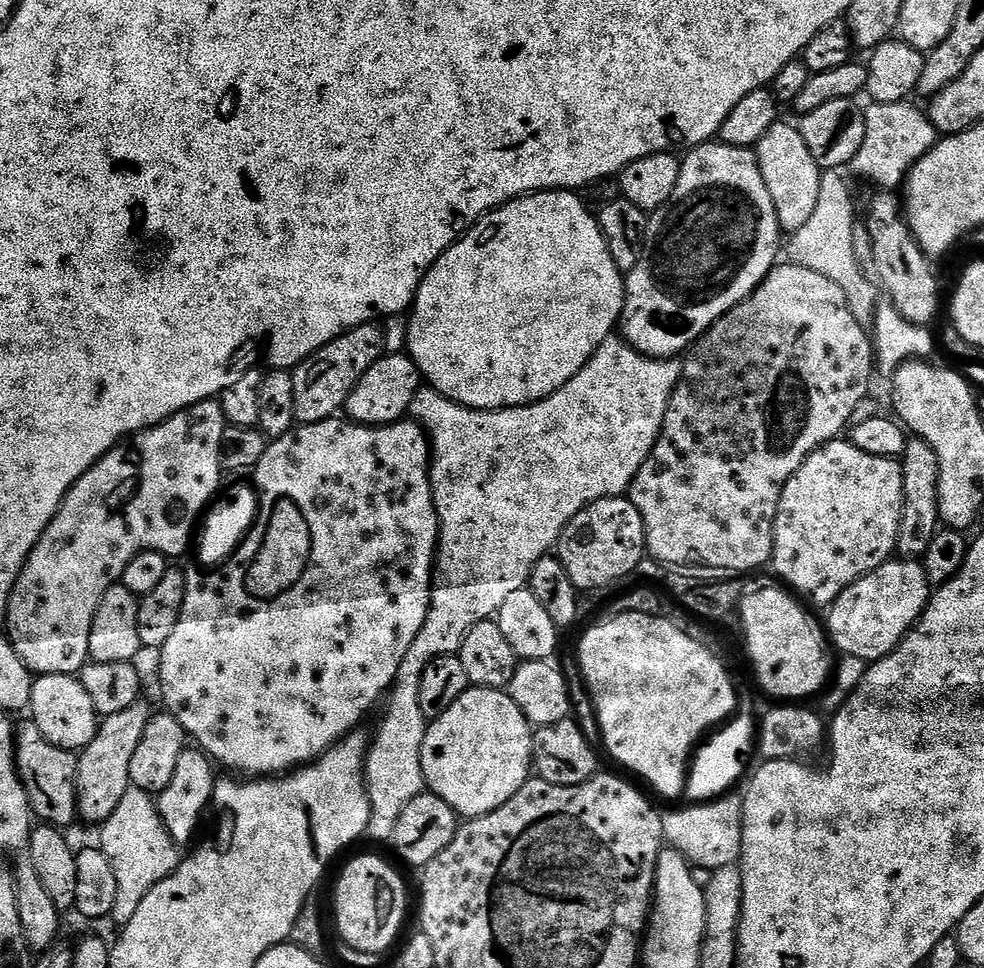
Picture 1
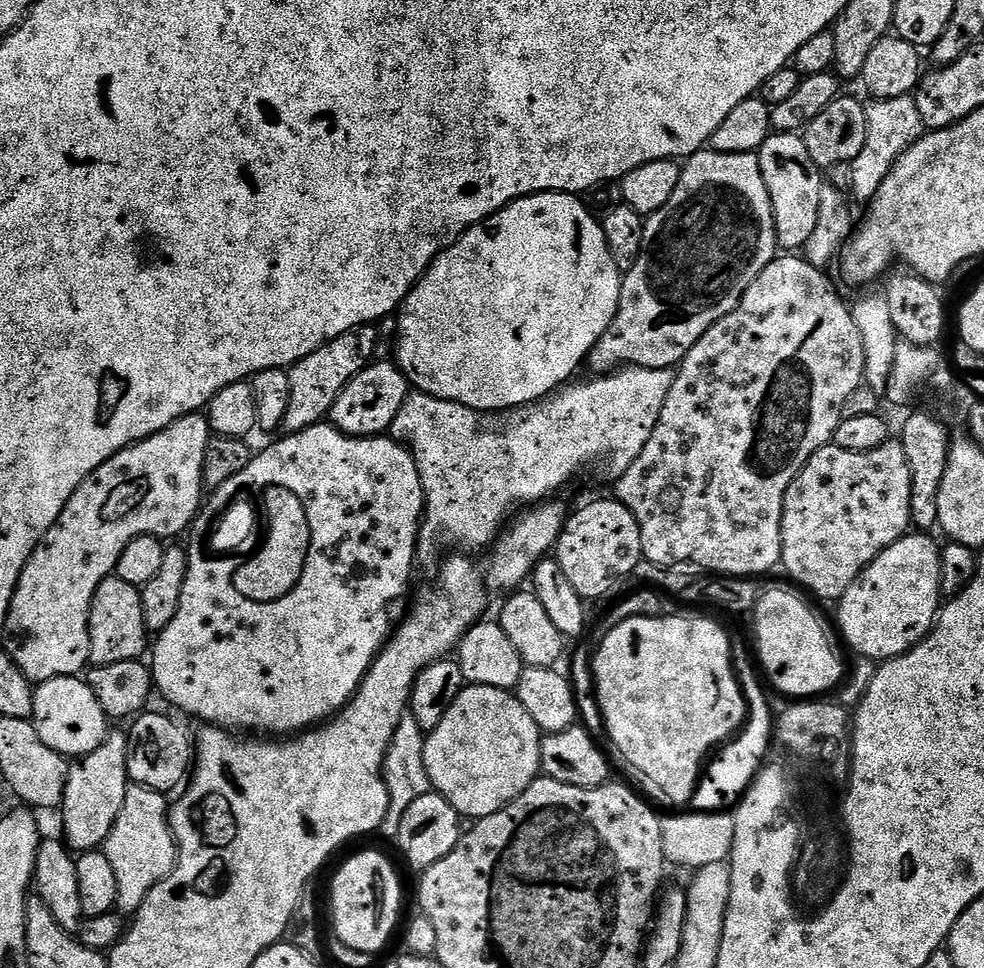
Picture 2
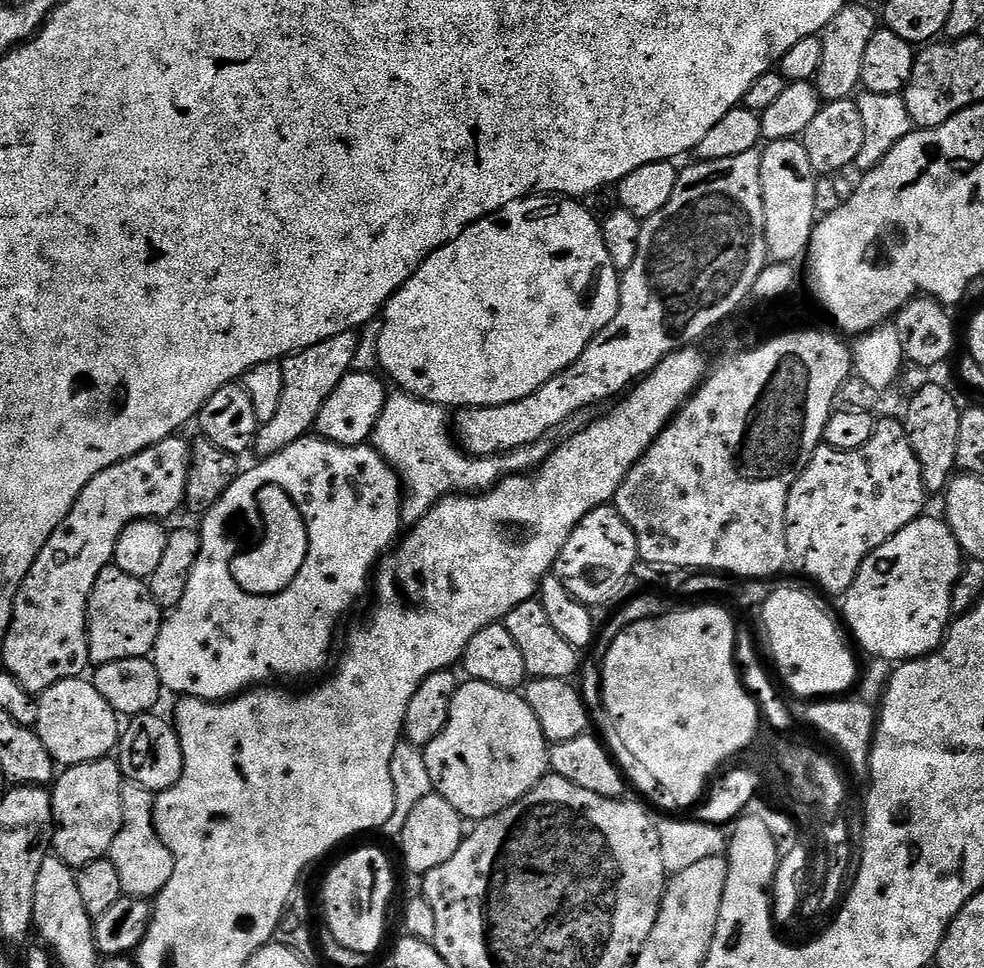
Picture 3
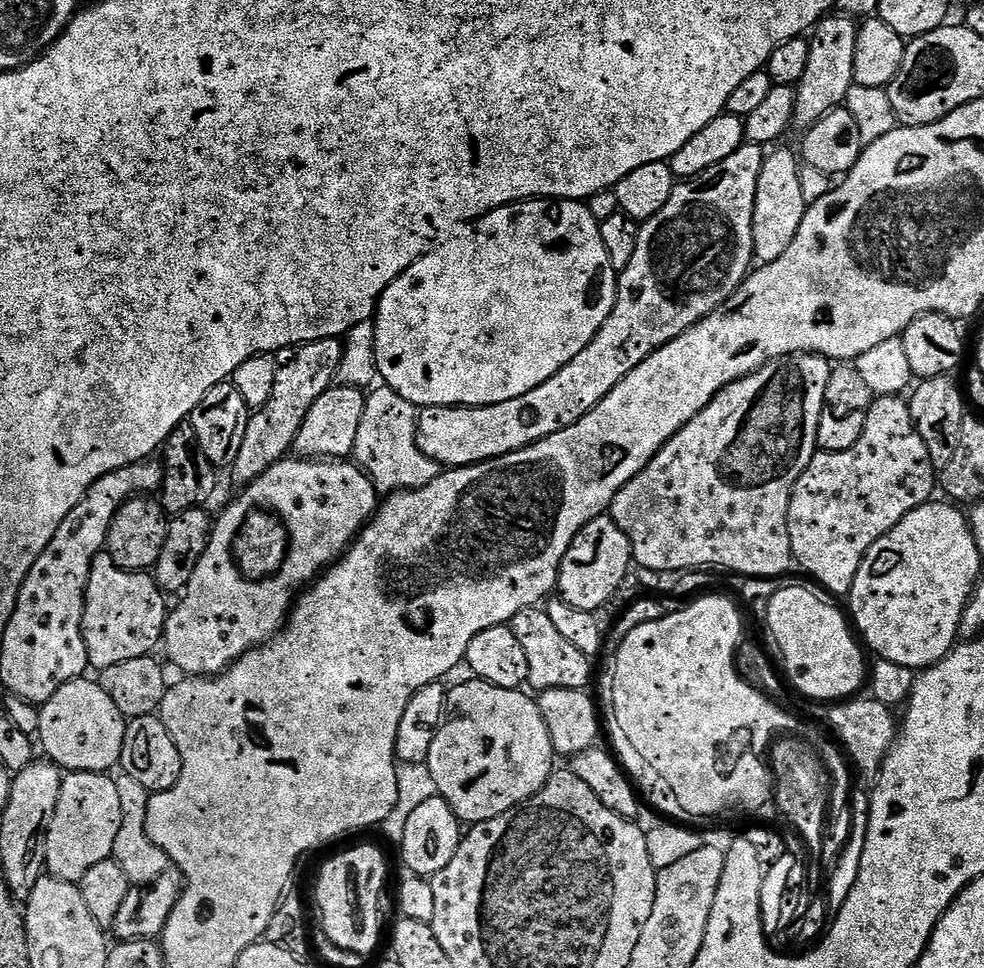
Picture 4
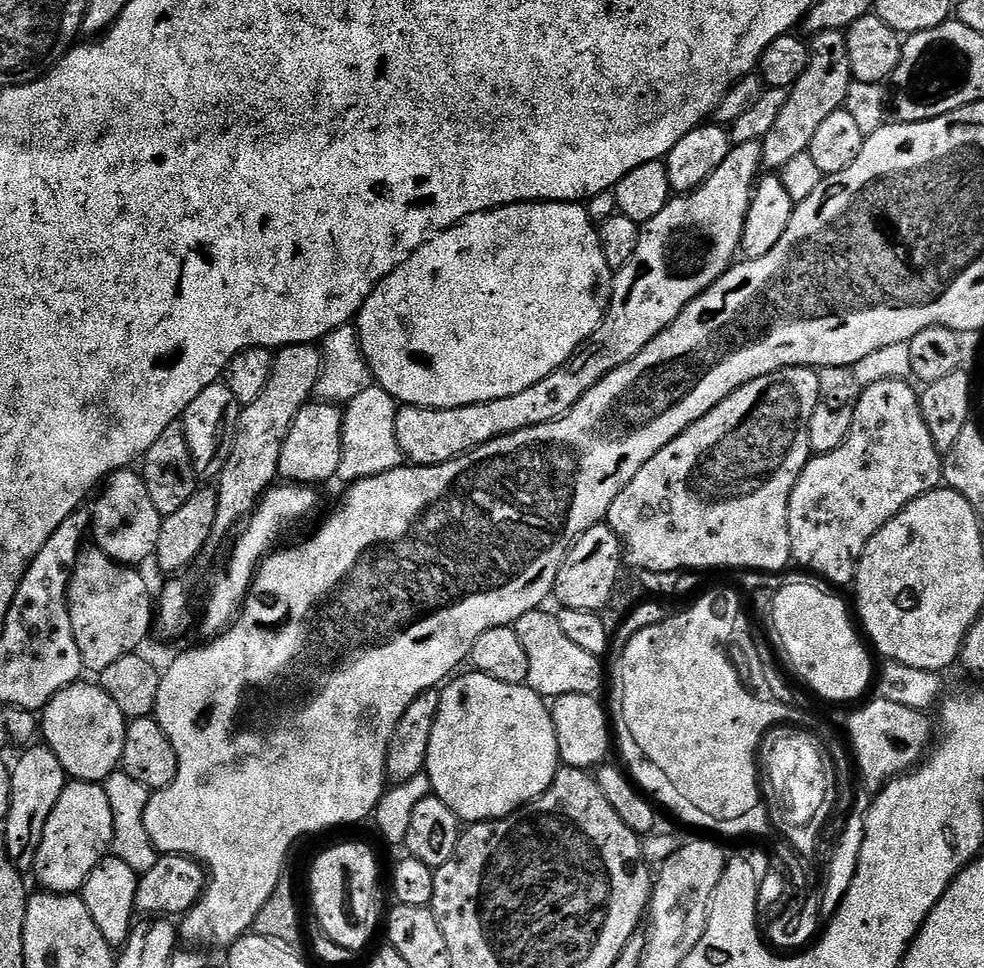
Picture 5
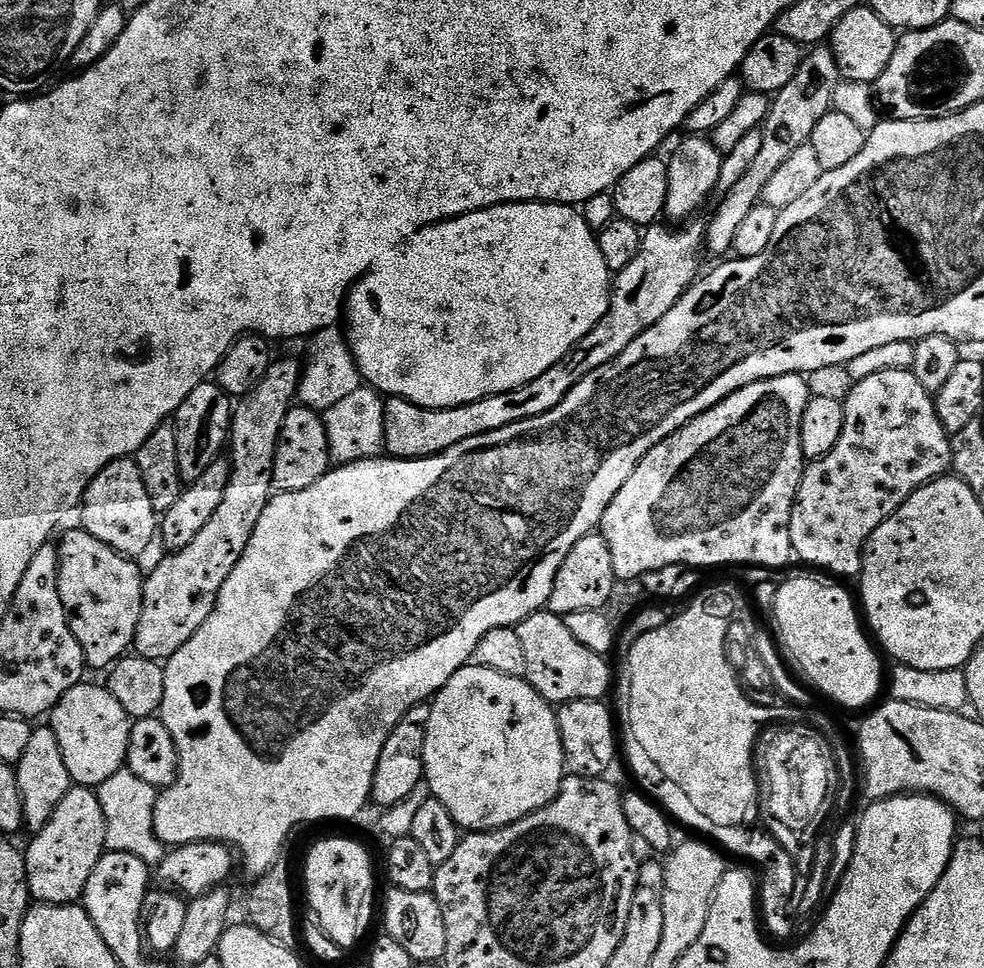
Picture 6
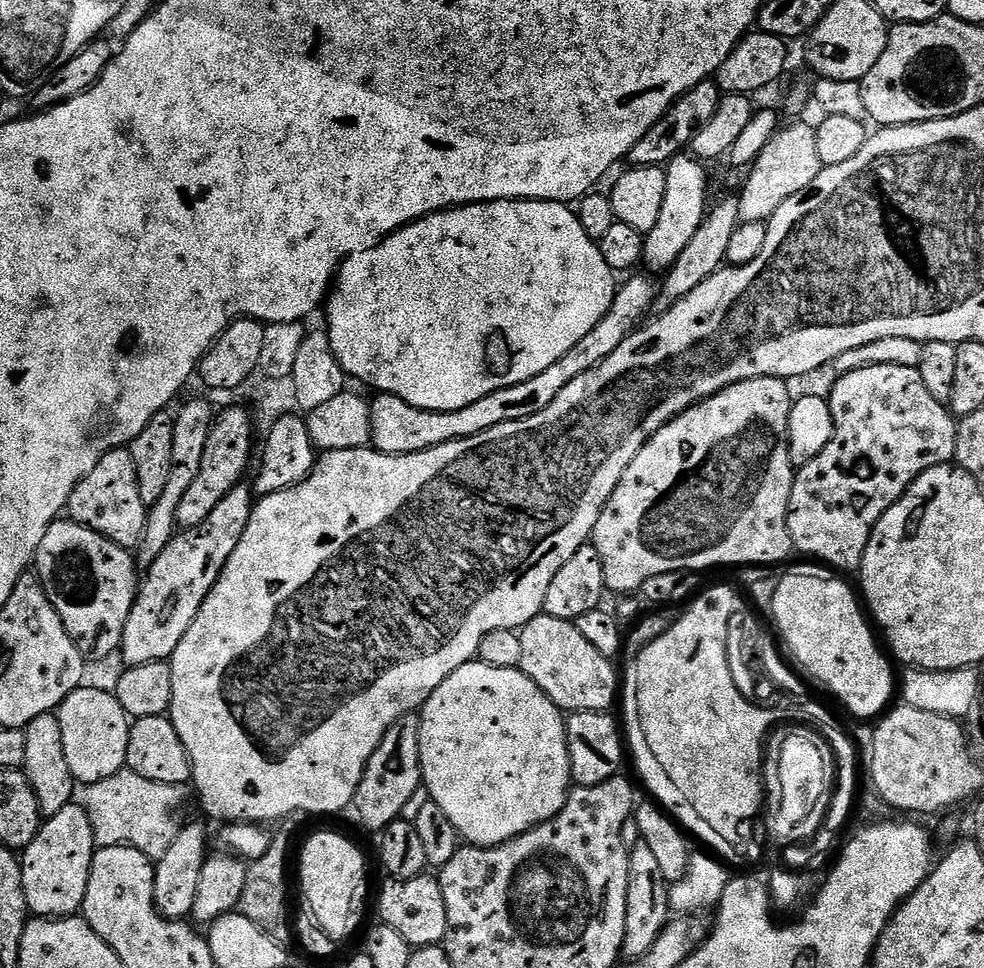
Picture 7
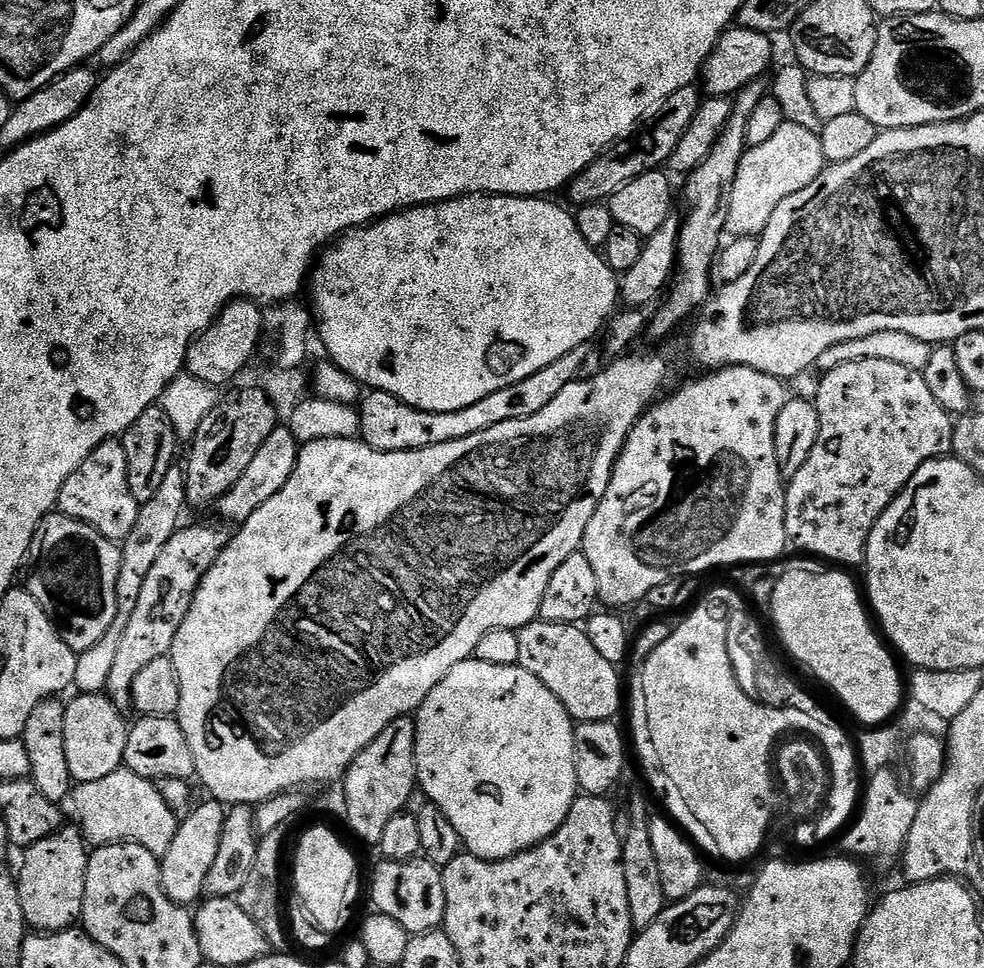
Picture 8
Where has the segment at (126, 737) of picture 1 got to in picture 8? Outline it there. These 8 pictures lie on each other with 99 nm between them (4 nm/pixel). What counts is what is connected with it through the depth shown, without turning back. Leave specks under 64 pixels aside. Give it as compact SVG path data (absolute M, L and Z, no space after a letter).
M76 826L59 828L50 838L26 849L18 871L18 895L22 898L22 910L29 929L40 934L63 932L80 920L89 855L89 845Z

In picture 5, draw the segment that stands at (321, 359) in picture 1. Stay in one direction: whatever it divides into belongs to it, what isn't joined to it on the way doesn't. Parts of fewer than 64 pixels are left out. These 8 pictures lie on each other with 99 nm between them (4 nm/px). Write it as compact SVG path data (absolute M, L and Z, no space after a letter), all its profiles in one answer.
M290 344L279 349L272 357L272 373L266 382L266 390L262 390L254 402L241 407L240 427L231 437L230 458L226 458L226 466L221 470L215 485L218 514L212 531L213 541L218 542L223 536L231 537L232 527L247 521L256 511L256 505L265 492L277 483L282 442L298 410L313 399L320 360L321 349L316 344Z

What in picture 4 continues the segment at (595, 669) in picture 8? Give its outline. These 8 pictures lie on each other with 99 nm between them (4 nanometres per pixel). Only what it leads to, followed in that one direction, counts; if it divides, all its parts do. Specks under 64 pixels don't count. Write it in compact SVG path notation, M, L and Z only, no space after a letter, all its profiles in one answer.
M543 607L523 608L514 614L510 621L514 630L514 638L522 645L526 653L526 663L530 666L527 687L536 688L537 693L546 690L578 690L587 689L592 680L593 661L586 654L580 653L577 648L554 627L550 622L550 614Z

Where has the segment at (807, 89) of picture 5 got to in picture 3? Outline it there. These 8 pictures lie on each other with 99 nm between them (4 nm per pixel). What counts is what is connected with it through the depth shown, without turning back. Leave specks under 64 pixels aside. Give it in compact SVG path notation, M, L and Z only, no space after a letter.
M849 2L819 33L822 42L822 64L818 66L815 85L820 91L821 101L849 99L861 87L862 57L866 54L866 46L870 46L870 38L878 30L878 12L868 4Z

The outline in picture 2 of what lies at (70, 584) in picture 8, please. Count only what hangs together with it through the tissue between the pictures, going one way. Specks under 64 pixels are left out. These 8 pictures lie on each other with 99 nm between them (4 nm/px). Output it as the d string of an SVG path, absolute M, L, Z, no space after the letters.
M115 574L106 577L98 586L88 611L88 633L90 634L88 658L93 665L110 666L114 662L141 659L149 651L150 633L142 618L140 589L130 586L130 582L122 582L122 578L118 578Z

